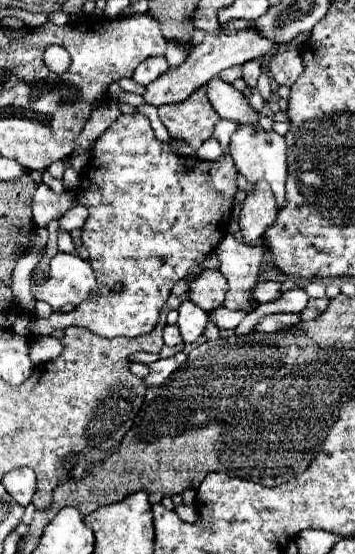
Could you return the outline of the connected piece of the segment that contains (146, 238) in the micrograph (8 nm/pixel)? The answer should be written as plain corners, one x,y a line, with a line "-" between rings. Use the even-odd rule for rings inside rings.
122,114
112,126
96,140
94,154
82,170
82,182
78,190
66,190
54,194
46,184
38,184
32,204
34,224
48,226
52,220
62,218
72,206
86,206
90,216
82,228
82,244
90,252
90,264
98,278
96,294
72,312
54,312
48,320
34,318
32,332
36,336
52,334
56,328
82,326
90,332
114,338
114,336
142,336
148,334
156,324
162,306
166,304
172,286
190,274
190,268
200,256
216,250
226,234
228,220
232,218
232,206
238,192
238,170
234,168
232,156
222,154
220,158
206,162
196,158
182,158
172,152
168,142
160,142
146,116
-
122,284
122,292
114,294
112,286

